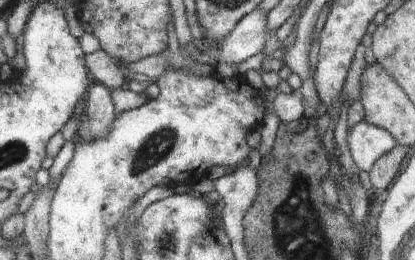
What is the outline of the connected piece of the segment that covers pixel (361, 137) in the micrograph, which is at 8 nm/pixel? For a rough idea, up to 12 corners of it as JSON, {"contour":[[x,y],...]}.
{"contour":[[365,119],[348,128],[345,154],[359,170],[397,142]]}

